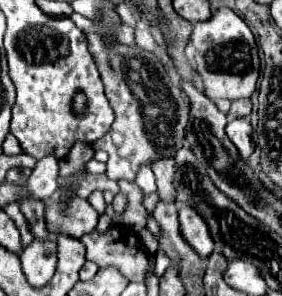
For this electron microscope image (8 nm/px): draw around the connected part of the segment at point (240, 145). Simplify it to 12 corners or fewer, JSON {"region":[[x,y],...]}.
{"region":[[248,118],[230,120],[228,138],[242,158],[254,152],[252,126]]}

